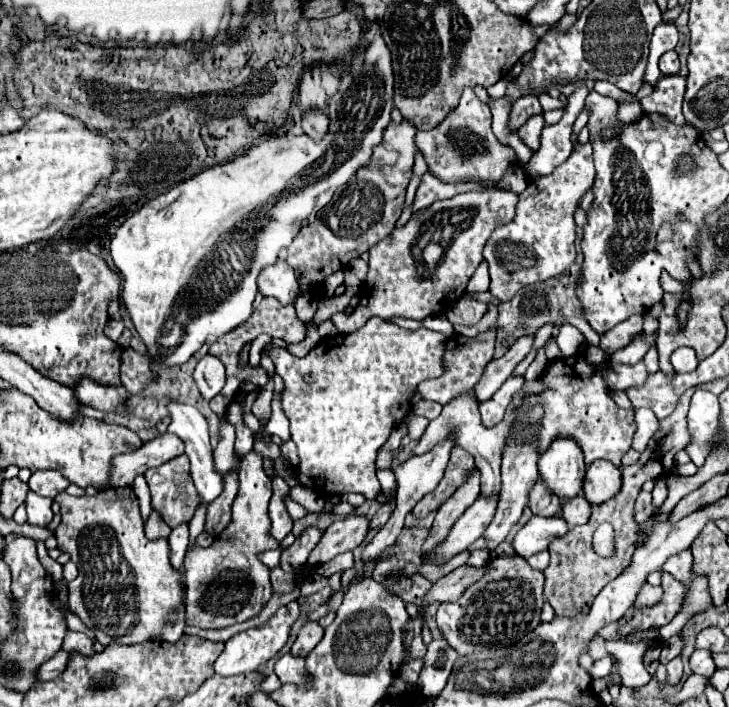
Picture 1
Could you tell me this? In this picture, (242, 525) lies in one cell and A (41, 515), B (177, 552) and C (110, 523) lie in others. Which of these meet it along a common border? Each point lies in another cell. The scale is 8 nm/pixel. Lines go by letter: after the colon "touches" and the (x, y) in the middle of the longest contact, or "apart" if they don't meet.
A: apart
B: touches (184, 555)
C: touches (184, 595)

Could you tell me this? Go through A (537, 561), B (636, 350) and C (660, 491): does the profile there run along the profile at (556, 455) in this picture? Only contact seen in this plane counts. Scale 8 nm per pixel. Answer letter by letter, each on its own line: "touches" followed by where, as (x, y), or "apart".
A: apart
B: apart
C: apart

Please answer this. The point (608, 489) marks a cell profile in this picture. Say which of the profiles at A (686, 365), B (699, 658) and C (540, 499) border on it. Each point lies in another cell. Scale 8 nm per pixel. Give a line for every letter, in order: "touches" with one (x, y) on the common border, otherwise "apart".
A: apart
B: apart
C: apart

